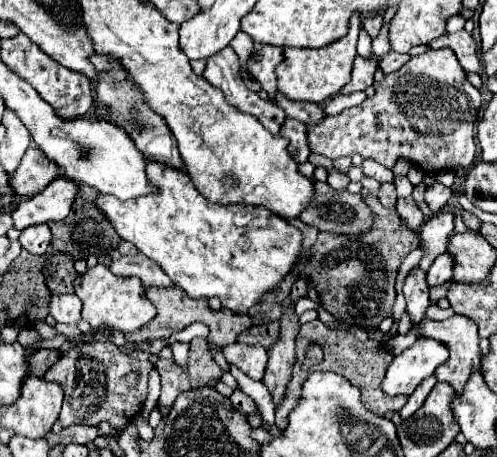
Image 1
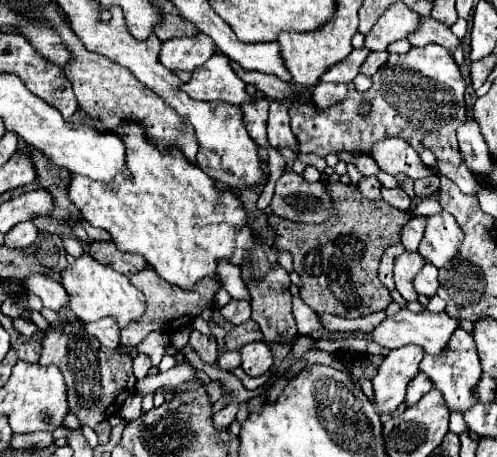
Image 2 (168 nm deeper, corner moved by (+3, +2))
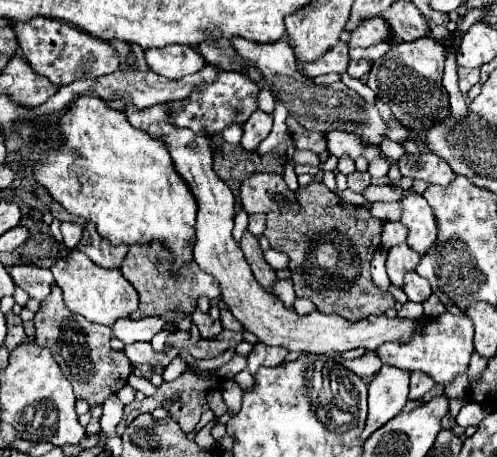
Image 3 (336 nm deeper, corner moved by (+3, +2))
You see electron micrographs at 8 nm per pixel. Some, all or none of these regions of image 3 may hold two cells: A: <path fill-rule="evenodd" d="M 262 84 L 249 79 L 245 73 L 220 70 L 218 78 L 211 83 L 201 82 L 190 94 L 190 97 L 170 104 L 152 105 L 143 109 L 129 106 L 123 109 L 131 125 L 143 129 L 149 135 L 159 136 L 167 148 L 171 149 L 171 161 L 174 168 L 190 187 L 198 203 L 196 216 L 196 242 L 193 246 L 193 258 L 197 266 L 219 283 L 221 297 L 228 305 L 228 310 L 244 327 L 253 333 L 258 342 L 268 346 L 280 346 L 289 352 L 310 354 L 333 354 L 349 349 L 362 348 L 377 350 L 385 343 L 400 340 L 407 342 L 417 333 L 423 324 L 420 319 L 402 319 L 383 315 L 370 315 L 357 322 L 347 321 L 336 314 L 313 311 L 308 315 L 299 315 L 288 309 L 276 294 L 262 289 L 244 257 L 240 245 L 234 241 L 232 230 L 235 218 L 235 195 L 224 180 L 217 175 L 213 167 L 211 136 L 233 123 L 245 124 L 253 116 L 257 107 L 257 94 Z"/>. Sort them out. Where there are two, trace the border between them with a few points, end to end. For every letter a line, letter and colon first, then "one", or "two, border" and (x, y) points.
A: two, border (167, 104), (166, 107), (171, 119), (178, 127), (186, 127), (198, 134), (210, 136)

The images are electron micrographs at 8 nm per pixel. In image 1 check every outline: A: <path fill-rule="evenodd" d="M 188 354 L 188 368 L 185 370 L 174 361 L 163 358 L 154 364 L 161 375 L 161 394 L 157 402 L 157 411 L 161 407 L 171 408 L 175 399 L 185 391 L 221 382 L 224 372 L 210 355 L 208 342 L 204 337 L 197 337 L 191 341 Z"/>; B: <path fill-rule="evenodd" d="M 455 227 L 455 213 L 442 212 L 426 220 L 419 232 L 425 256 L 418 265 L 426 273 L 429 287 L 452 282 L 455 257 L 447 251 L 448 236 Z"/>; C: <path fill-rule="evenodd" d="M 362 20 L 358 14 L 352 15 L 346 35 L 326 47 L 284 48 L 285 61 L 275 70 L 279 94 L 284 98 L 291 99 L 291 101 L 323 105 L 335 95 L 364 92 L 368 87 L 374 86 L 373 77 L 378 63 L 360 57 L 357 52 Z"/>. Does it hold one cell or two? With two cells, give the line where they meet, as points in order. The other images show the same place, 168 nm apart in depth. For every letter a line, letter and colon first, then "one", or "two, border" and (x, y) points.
A: one
B: two, border (446, 250), (432, 262), (426, 274)
C: two, border (357, 54), (352, 62), (350, 79), (339, 90), (340, 93)

